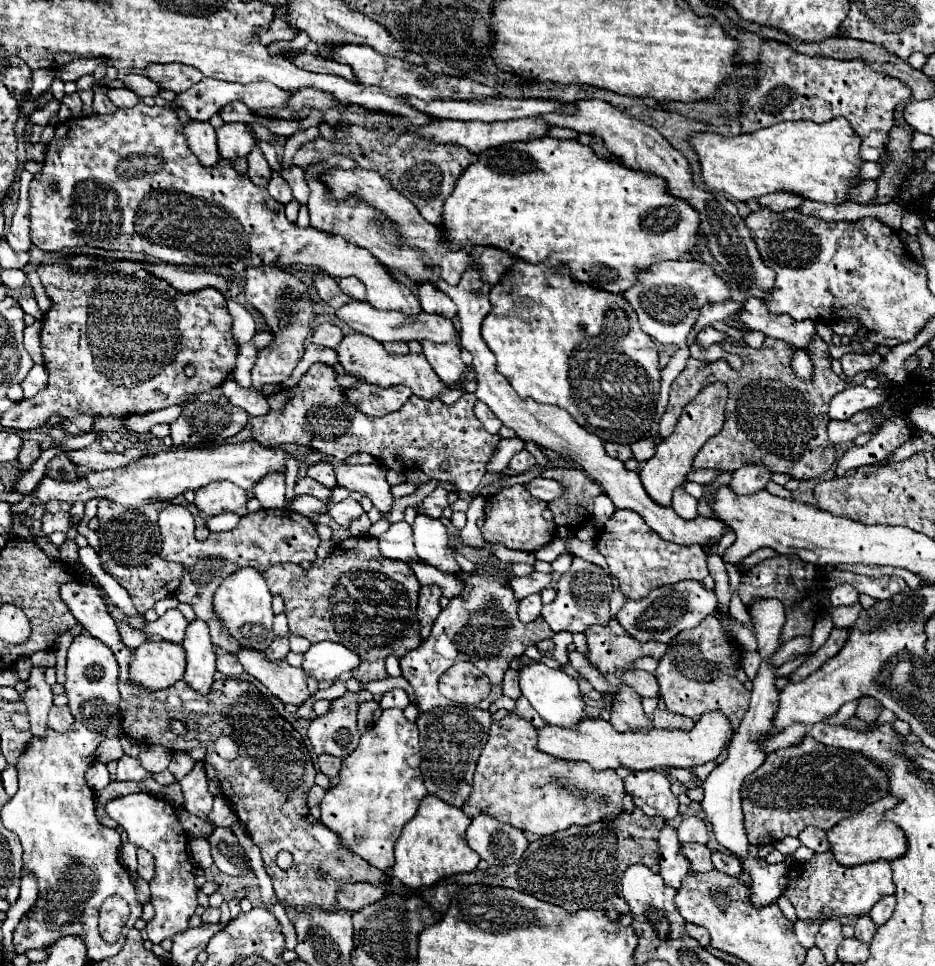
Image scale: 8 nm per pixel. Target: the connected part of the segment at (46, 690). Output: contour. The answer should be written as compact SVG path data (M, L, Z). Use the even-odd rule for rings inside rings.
M32 666L30 670L30 686L22 694L22 702L28 706L28 718L30 718L30 732L38 738L44 738L44 732L48 730L48 710L52 706L52 692L50 686L44 680L44 666Z

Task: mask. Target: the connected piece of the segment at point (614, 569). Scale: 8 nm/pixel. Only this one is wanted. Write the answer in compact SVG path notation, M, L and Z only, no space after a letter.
M616 510L606 520L596 546L608 562L610 576L620 582L622 594L630 600L642 600L650 594L650 590L666 584L676 584L680 580L704 580L704 576L708 576L706 554L702 558L702 548L660 540L660 536L656 536L656 532L652 532L644 520L630 510Z

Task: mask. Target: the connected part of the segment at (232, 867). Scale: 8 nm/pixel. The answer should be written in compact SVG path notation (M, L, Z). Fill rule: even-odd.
M216 828L208 842L218 870L232 876L244 876L250 870L248 858L240 848L238 838L228 828Z

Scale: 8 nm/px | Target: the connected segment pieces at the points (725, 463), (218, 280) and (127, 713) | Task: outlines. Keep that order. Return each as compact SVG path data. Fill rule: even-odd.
M818 336L812 340L812 348L806 348L816 364L812 382L798 380L798 376L792 372L792 348L788 348L788 342L764 338L762 348L758 350L740 346L732 340L722 340L720 344L726 352L738 354L744 360L742 370L732 370L726 360L704 364L696 358L688 358L684 372L670 388L668 406L660 420L658 434L662 438L668 436L678 422L682 406L686 406L706 384L722 380L730 388L728 418L722 432L710 438L696 454L696 460L692 462L694 470L712 468L718 472L734 472L744 464L758 464L766 466L774 474L788 474L796 480L820 478L826 470L830 470L836 460L836 450L826 436L826 424L830 422L828 402L846 388L846 382L832 371L828 344Z
M142 262L142 266L146 272L168 282L172 288L176 288L182 294L204 290L204 288L216 288L224 296L228 296L228 290L230 290L228 278L214 272L198 272L198 270L186 270L174 264L150 264L150 262Z
M72 580L60 586L60 598L66 602L78 624L82 624L90 636L102 640L118 660L118 688L122 696L120 714L126 736L136 744L160 744L172 752L206 746L206 760L210 760L218 772L222 794L250 832L254 844L260 848L264 868L272 878L274 892L280 902L288 906L318 906L322 910L336 910L338 886L350 882L382 884L386 878L390 878L378 868L372 868L360 856L354 856L348 848L340 846L338 836L310 814L306 796L314 786L314 762L302 736L272 708L268 698L260 692L260 682L252 684L222 678L212 684L208 696L194 692L184 680L170 686L170 690L146 692L128 682L128 662L132 660L134 652L122 644L116 622L106 612L96 588L86 580ZM168 720L184 722L188 732L184 736L176 736L170 732ZM220 736L230 736L238 742L240 756L236 760L228 762L216 754L214 742ZM280 850L288 850L294 856L290 870L282 870L276 864L276 854Z

